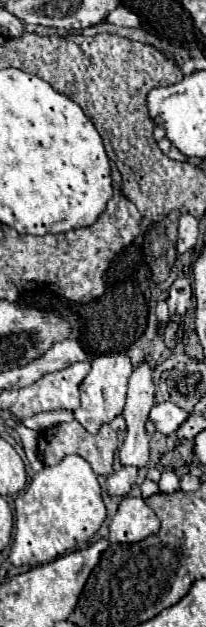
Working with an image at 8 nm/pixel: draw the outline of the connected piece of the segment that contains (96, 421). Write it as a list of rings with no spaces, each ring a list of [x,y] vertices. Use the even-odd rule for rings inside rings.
[[[109,354],[109,356],[97,356],[91,362],[91,372],[81,382],[81,410],[75,410],[75,420],[87,428],[87,432],[97,434],[97,428],[101,424],[109,424],[115,416],[123,412],[125,406],[125,392],[127,392],[127,378],[133,370],[133,364],[127,354]]]

